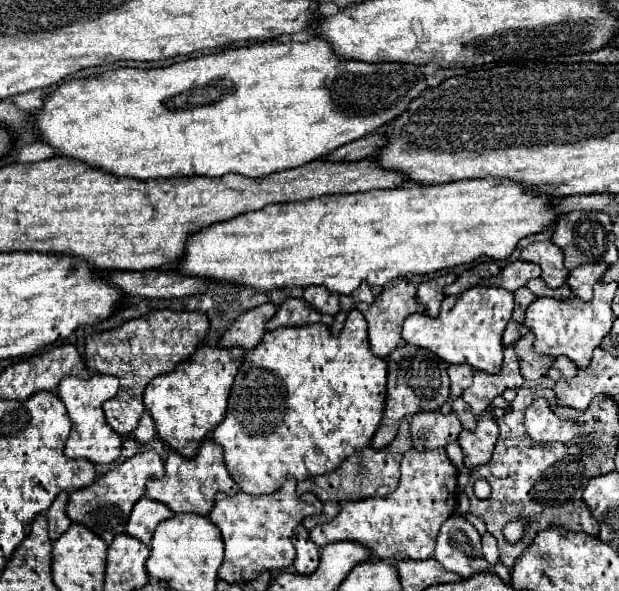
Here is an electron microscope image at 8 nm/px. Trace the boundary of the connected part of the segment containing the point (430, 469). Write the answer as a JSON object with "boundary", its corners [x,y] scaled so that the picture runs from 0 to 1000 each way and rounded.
{"boundary":[[[661,760],[648,777],[648,810],[645,824],[622,841],[593,841],[583,848],[564,848],[554,854],[548,871],[535,885],[522,885],[506,892],[502,912],[509,922],[522,926],[541,915],[577,915],[599,929],[603,942],[661,942],[661,946],[687,946],[700,939],[700,919],[712,885],[729,875],[738,861],[738,794],[722,773],[716,760],[706,763],[674,763]]]}

